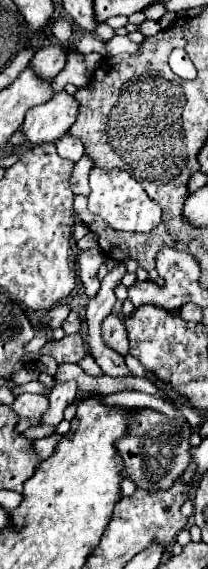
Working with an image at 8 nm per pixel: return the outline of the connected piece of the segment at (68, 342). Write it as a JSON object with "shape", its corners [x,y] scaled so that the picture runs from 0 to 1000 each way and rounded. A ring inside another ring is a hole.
{"shape":[[[322,589],[293,599],[226,603],[188,624],[255,624],[264,634],[293,641],[293,638],[370,638],[418,624],[418,613],[399,606],[389,589]]]}

